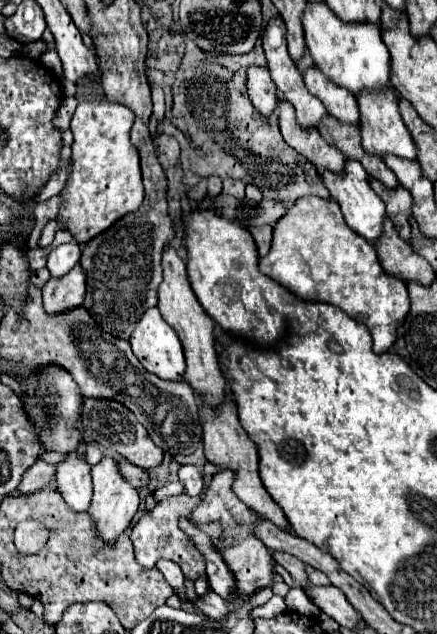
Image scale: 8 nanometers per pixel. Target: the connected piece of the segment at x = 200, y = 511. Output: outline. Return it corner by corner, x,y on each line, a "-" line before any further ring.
220,471
214,475
212,483
204,489
202,503
192,511
192,523
202,525
202,523
218,521
224,527
224,535
220,535
220,543
218,543
216,551
222,555
224,563
232,571
232,575
236,579
238,595
248,597
254,591
258,591
258,589
262,589
274,581
274,561
272,561
272,555
268,555
270,553
268,547
264,547
264,543
252,535
252,527
256,525
256,521
260,521
260,517
256,513
252,513
234,495
232,481
234,481
232,471

